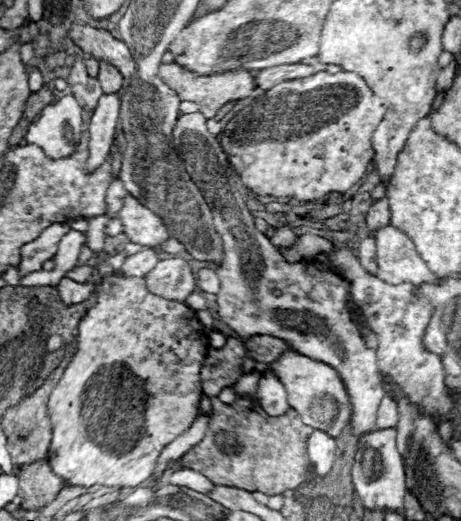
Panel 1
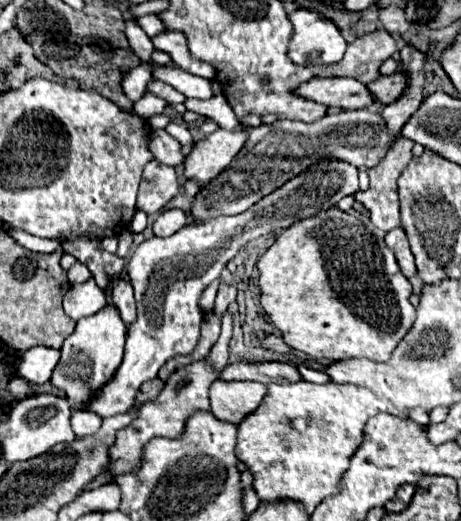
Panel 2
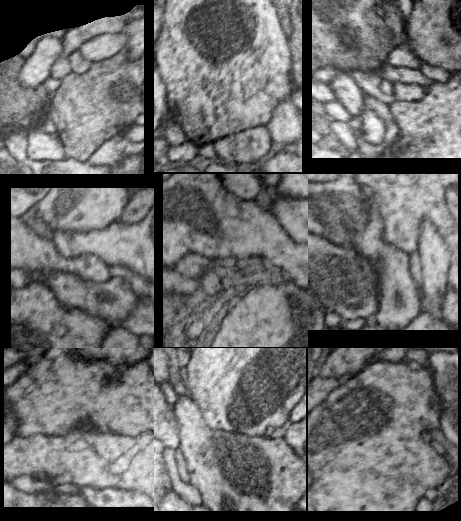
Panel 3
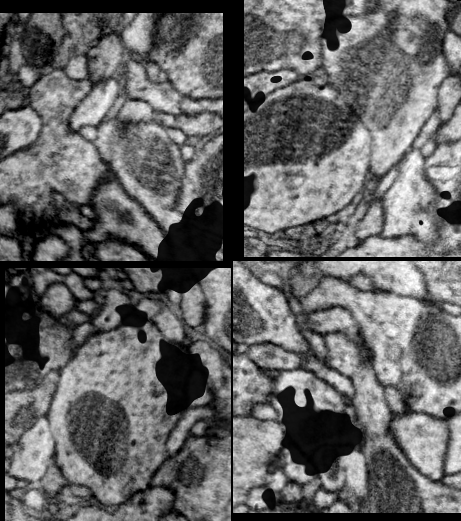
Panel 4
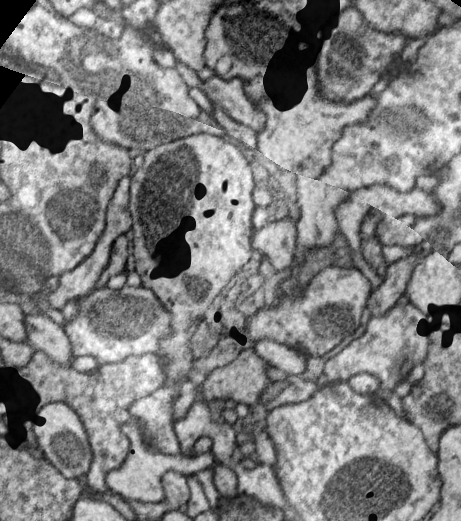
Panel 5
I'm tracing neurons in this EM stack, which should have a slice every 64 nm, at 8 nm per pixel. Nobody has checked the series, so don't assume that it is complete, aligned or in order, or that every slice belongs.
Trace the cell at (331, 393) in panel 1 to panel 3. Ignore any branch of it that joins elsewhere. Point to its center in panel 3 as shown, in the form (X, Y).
(83, 198)

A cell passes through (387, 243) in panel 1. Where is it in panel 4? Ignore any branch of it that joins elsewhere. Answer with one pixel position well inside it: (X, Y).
(361, 281)

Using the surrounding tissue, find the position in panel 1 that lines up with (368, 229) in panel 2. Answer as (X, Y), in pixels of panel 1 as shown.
(245, 102)

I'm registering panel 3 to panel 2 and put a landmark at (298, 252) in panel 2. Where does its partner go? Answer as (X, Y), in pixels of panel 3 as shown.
(279, 320)

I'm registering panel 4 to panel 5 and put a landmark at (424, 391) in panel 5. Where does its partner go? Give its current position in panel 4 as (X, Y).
(202, 449)

